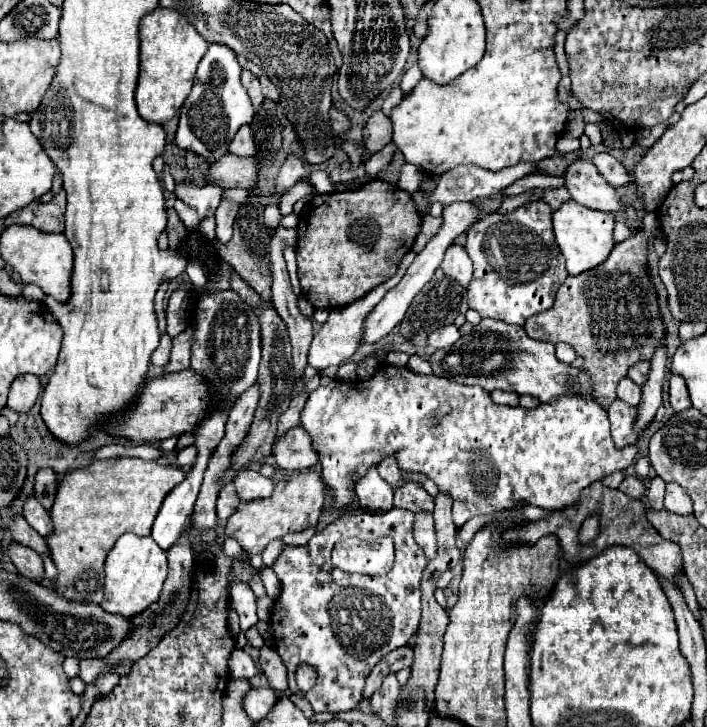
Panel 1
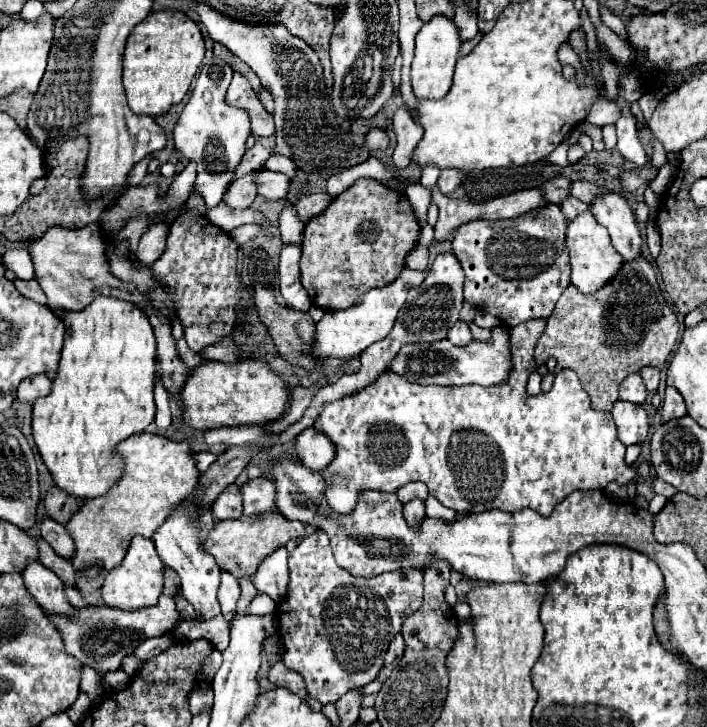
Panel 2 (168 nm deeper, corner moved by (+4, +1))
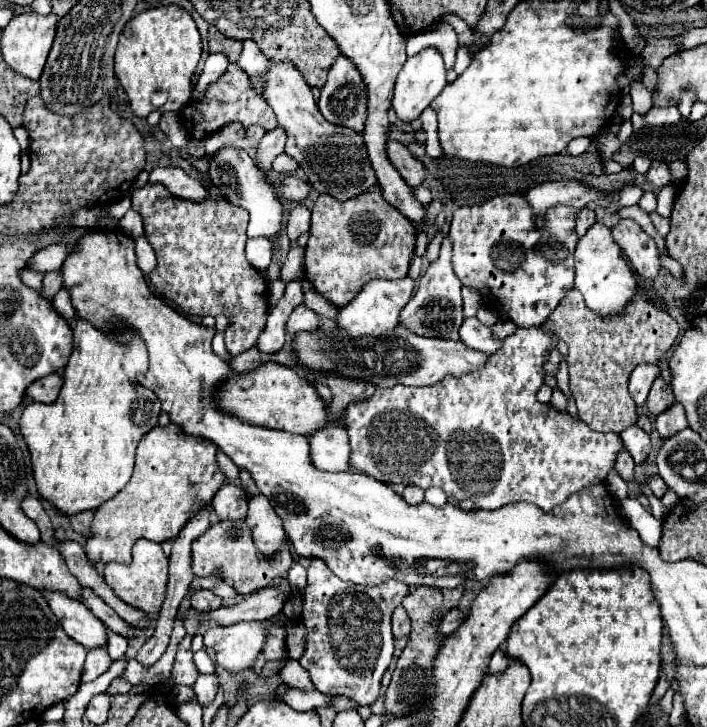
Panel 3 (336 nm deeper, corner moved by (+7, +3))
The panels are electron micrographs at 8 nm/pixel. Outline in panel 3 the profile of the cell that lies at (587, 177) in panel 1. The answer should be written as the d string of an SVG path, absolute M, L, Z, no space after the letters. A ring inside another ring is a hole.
M629 218L617 220L611 228L613 240L619 244L621 252L629 260L629 266L641 276L653 280L661 268L659 264L659 250L651 236L647 236L637 222Z

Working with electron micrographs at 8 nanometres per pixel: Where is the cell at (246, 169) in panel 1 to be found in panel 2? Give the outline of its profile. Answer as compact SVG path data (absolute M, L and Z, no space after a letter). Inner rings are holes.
M262 170L258 174L258 194L266 200L288 200L290 198L290 180L286 174Z

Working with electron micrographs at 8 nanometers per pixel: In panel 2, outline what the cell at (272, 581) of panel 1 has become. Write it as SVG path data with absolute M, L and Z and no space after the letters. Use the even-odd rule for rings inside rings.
M258 594L250 604L248 604L248 608L246 608L246 612L248 614L268 614L268 612L274 612L274 608L276 608L276 604L274 604L274 600L270 598L270 596L266 596L266 594Z

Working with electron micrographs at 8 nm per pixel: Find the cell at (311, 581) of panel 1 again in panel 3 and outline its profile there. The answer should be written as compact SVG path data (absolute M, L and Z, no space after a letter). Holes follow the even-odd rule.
M313 558L307 568L307 586L303 592L303 612L301 624L305 624L305 650L299 664L309 672L315 688L321 694L347 696L361 706L371 706L379 696L381 678L393 656L393 634L391 634L391 614L409 596L411 588L399 580L387 580L379 586L357 586L337 578L321 558Z

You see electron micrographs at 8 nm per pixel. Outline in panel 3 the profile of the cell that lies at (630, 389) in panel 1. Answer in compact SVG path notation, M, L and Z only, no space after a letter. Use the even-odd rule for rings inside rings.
M641 364L633 370L633 374L629 378L629 392L631 392L637 406L645 404L649 388L651 388L657 374L659 374L659 368L653 364Z

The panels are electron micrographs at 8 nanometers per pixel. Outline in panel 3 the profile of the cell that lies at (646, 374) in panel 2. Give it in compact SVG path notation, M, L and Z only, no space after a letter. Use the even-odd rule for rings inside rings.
M657 376L657 380L653 382L653 388L649 392L649 398L647 398L647 408L653 416L659 416L665 408L669 408L671 404L675 402L675 396L671 392L671 388L663 382L661 376Z

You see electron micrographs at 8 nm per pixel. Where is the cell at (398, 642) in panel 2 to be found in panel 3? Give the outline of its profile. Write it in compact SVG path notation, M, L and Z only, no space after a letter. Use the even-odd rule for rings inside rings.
M399 606L399 608L393 612L393 636L395 636L397 640L407 638L407 636L409 636L409 630L411 630L409 616L407 616L405 608Z

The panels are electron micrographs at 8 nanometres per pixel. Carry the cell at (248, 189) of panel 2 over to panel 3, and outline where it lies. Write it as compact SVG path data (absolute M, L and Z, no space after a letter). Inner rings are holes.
M281 126L267 132L257 146L257 154L255 154L257 168L261 168L261 172L269 174L271 164L273 164L275 156L279 156L283 152L283 146L285 146L285 130Z

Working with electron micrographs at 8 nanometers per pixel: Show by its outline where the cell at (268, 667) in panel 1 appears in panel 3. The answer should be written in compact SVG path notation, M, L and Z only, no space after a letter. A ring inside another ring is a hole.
M289 658L289 660L283 664L283 668L279 670L279 678L281 678L281 682L285 682L289 688L303 690L303 692L315 690L313 682L311 682L311 678L309 678L309 674L307 674L307 670L305 670L297 660L293 660L293 658Z

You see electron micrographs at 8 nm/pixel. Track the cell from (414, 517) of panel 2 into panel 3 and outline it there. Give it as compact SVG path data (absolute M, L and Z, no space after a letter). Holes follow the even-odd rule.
M407 486L407 488L403 490L403 498L405 498L405 502L409 502L409 504L419 504L419 502L423 502L423 490L417 488L417 486Z

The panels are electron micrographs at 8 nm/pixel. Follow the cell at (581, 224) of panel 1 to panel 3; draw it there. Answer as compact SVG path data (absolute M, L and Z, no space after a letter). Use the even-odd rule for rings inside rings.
M595 222L583 238L577 240L575 248L575 288L583 294L585 304L601 314L611 316L613 312L621 312L625 304L633 298L637 288L637 280L627 260L621 256L615 240L611 238L611 230L605 224Z

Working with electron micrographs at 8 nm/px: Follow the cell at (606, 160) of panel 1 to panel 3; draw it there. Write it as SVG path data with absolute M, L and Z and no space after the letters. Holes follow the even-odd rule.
M657 160L651 162L651 168L649 168L649 172L645 174L645 178L647 178L647 182L649 182L651 186L655 186L655 188L661 188L661 186L665 186L665 184L671 182L671 174L669 174L667 164L657 162Z

